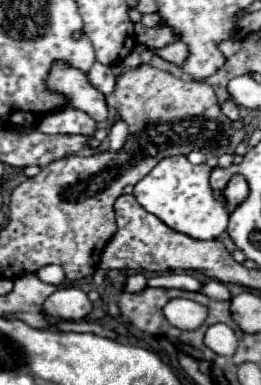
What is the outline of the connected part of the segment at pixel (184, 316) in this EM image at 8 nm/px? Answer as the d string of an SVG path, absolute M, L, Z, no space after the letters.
M171 299L163 307L163 315L177 329L197 329L207 317L207 307L191 299Z

